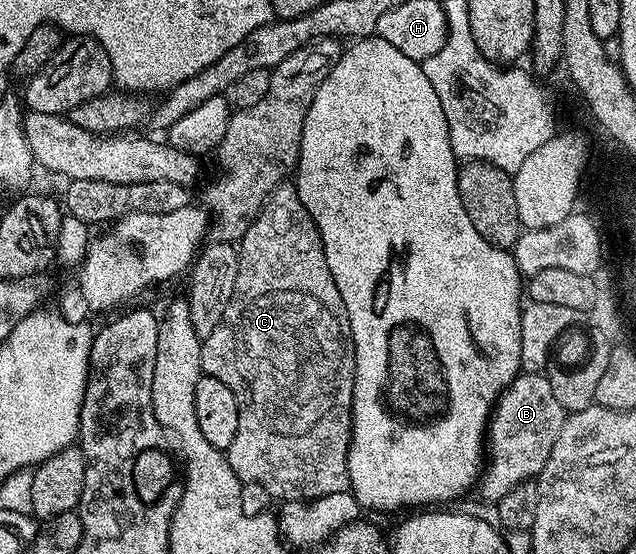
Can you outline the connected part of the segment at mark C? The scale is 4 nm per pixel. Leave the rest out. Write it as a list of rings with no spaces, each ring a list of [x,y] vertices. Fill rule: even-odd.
[[[282,186],[273,191],[273,195],[265,202],[264,208],[253,220],[239,241],[239,278],[235,278],[235,294],[231,294],[231,302],[227,310],[223,310],[223,318],[209,336],[204,337],[201,345],[201,371],[211,378],[219,378],[231,394],[235,394],[235,402],[239,406],[239,430],[235,430],[235,442],[227,449],[231,470],[240,478],[242,485],[258,484],[277,502],[286,500],[318,500],[327,494],[339,494],[349,488],[349,443],[353,433],[353,391],[357,375],[355,374],[355,346],[351,334],[351,322],[347,318],[347,310],[343,306],[343,298],[339,294],[339,286],[335,286],[335,278],[331,278],[331,270],[327,266],[327,258],[323,254],[321,235],[317,224],[297,197],[296,187]]]

